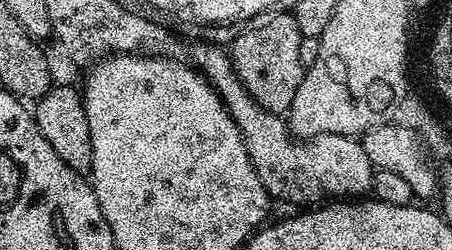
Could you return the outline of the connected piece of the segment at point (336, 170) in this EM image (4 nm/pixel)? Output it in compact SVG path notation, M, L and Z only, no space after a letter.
M194 42L186 50L185 61L209 80L214 91L240 128L246 151L256 176L264 184L271 199L283 198L286 202L326 204L331 200L358 200L374 185L374 165L368 160L361 141L348 134L321 134L301 139L290 133L285 117L268 112L252 100L240 76L236 76L229 53L206 42Z

